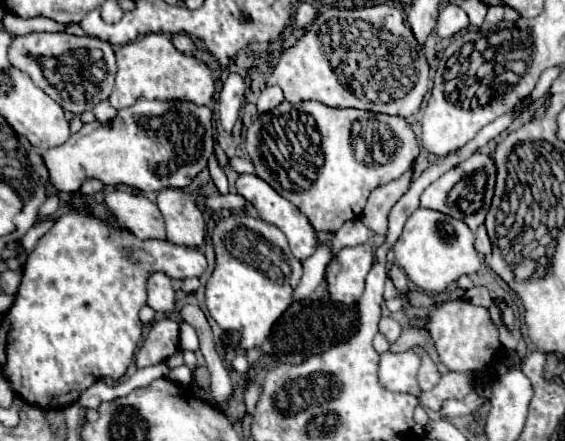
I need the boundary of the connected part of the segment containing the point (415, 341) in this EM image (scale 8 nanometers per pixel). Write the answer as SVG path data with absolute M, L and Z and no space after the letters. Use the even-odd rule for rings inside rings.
M404 329L402 335L398 337L398 341L394 341L388 351L390 351L390 353L400 353L400 351L408 351L408 349L414 347L414 345L420 345L420 347L424 347L424 349L430 353L430 357L432 357L432 361L438 365L438 371L440 371L440 373L446 373L446 371L448 371L448 369L440 363L440 359L438 359L438 353L436 353L436 349L434 349L434 343L432 343L432 339L430 339L430 333L424 331L424 329Z

